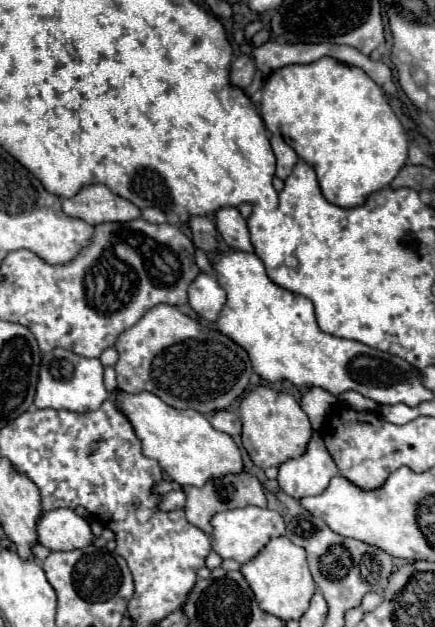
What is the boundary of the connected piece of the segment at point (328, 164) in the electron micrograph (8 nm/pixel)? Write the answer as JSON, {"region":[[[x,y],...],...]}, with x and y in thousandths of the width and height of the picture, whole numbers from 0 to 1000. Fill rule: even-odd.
{"region":[[[738,91],[733,97],[724,100],[710,100],[710,104],[660,104],[651,110],[637,110],[632,116],[623,116],[605,136],[605,155],[600,155],[600,187],[605,187],[605,196],[609,203],[623,209],[623,212],[641,212],[651,219],[651,225],[660,225],[660,231],[669,231],[678,238],[678,244],[687,247],[687,254],[697,254],[701,260],[720,263],[724,276],[729,276],[729,285],[733,285],[733,298],[747,311],[747,317],[766,327],[779,327],[779,330],[821,330],[839,321],[839,314],[857,305],[871,305],[880,298],[890,298],[903,282],[917,276],[917,270],[931,263],[936,257],[936,238],[940,238],[940,225],[936,225],[936,215],[931,215],[931,206],[917,193],[917,187],[903,180],[899,167],[890,164],[876,139],[853,126],[844,123],[844,116],[834,116],[834,110],[825,107],[802,107],[802,104],[789,104],[784,97],[770,97],[766,91]]]}

